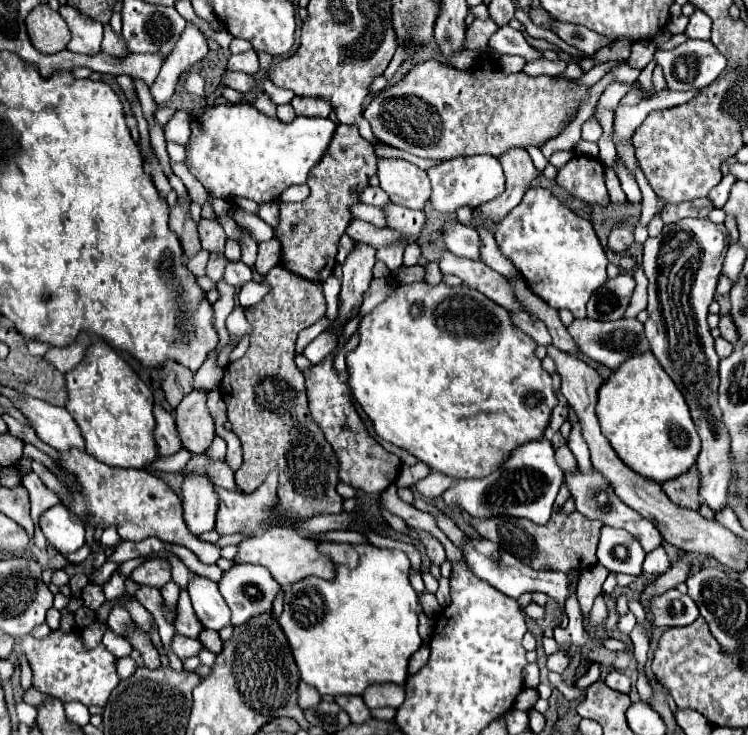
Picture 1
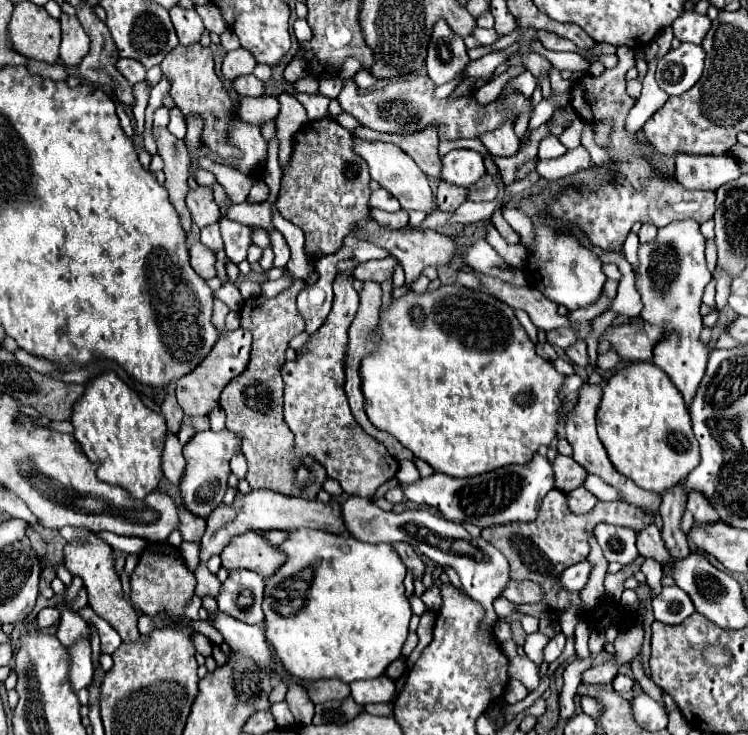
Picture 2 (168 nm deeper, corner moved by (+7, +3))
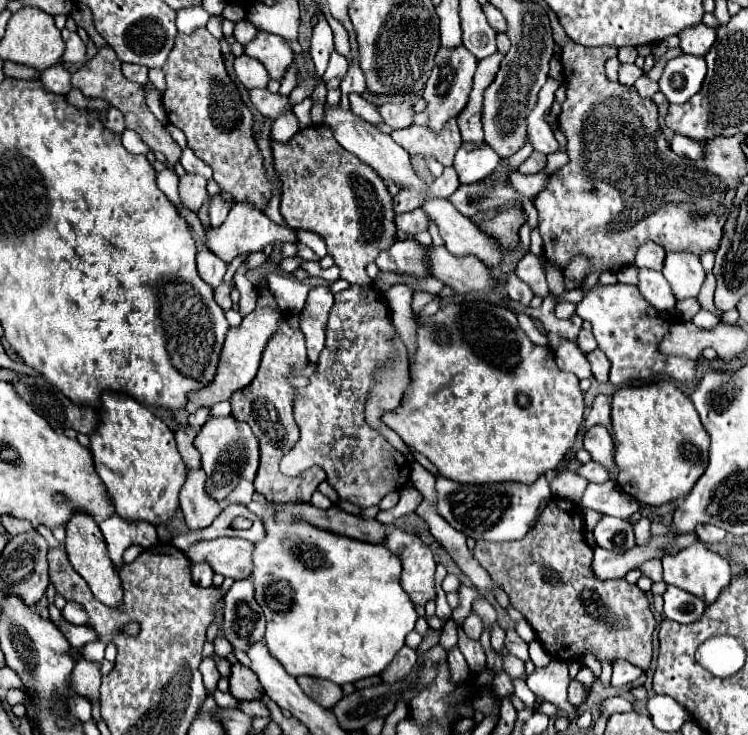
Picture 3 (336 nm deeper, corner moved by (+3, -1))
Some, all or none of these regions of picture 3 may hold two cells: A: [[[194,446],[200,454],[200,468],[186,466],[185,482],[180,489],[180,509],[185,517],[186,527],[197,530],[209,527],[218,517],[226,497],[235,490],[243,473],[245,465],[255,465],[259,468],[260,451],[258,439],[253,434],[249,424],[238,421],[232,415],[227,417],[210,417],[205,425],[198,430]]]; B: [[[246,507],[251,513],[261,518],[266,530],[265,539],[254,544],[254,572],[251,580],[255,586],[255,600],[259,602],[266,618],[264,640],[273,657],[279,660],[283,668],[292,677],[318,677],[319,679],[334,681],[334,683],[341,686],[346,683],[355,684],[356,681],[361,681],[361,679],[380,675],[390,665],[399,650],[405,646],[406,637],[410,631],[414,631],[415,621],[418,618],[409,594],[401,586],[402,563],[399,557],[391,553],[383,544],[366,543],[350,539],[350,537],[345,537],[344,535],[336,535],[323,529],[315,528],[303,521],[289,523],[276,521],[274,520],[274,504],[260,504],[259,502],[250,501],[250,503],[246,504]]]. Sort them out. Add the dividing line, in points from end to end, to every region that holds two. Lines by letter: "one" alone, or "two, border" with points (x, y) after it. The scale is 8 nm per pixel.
A: two, border (200, 467), (205, 474), (204, 489), (213, 499), (222, 503)
B: one

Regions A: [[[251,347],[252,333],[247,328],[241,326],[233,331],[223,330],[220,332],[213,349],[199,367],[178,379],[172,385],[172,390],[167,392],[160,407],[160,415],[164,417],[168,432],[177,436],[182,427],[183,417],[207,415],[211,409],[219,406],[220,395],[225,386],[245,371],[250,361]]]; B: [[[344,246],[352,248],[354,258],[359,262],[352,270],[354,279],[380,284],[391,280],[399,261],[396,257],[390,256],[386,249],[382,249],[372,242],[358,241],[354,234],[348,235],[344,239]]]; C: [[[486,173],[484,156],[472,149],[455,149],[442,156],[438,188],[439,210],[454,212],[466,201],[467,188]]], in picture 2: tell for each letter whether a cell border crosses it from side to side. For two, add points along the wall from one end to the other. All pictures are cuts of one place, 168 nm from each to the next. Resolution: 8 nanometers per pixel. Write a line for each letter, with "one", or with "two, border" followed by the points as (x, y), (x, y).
A: two, border (172, 390), (176, 402), (186, 415)
B: two, border (389, 256), (374, 259), (359, 262)
C: two, border (440, 179), (442, 178), (466, 188)

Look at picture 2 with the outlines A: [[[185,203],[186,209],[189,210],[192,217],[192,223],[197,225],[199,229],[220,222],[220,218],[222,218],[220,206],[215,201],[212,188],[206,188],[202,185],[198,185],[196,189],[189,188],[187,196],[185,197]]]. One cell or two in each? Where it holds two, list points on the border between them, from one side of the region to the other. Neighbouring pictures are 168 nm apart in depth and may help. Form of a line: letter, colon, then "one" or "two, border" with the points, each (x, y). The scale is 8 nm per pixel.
A: one

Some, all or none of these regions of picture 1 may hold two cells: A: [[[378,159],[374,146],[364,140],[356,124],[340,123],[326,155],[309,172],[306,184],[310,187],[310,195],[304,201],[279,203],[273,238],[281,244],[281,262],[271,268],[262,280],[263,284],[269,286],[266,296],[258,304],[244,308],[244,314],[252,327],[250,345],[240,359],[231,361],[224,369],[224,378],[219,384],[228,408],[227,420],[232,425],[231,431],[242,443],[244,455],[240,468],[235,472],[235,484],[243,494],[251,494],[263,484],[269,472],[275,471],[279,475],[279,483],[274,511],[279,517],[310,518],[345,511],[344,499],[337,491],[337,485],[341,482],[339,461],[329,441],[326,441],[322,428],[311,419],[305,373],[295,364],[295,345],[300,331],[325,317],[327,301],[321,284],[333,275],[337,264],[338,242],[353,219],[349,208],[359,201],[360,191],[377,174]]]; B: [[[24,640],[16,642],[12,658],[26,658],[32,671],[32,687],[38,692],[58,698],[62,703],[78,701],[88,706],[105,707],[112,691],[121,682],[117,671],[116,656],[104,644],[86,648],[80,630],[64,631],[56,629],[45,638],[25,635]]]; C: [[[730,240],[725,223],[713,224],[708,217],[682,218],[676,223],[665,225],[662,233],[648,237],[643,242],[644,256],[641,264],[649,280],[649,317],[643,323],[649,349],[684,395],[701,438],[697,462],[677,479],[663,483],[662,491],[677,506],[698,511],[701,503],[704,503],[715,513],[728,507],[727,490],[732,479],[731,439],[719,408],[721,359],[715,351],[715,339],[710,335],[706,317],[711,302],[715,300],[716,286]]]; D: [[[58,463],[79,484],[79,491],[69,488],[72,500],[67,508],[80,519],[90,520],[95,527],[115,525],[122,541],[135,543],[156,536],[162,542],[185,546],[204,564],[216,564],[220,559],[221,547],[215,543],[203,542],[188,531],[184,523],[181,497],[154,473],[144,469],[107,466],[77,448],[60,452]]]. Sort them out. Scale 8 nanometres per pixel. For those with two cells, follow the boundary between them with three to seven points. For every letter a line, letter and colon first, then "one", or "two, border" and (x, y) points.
A: two, border (280, 265), (297, 275), (302, 275), (320, 284)
B: one
C: two, border (695, 463), (698, 473), (698, 498), (701, 502)
D: one

